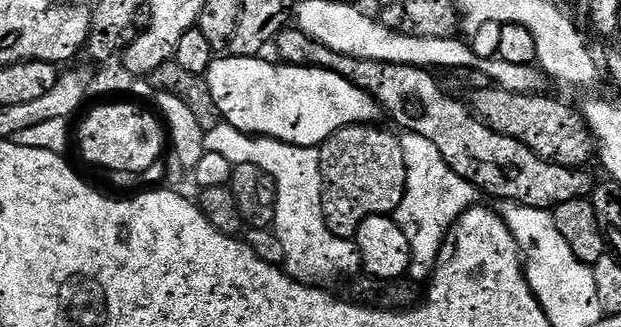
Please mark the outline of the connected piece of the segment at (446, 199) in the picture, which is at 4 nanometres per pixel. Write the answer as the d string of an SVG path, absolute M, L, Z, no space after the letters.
M404 132L399 135L399 139L402 144L402 152L406 156L408 179L406 180L406 192L402 196L402 204L396 209L394 217L398 228L402 228L402 232L406 232L406 240L410 240L411 277L416 280L428 280L431 279L432 272L436 268L438 251L446 241L444 233L447 230L449 233L455 227L457 220L471 206L477 205L478 191L475 186L466 180L462 180L462 176L458 176L458 172L454 172L450 168L450 164L446 164L446 160L442 160L442 152L438 152L438 148L434 148L434 144L430 144L430 140L426 140L426 136Z

